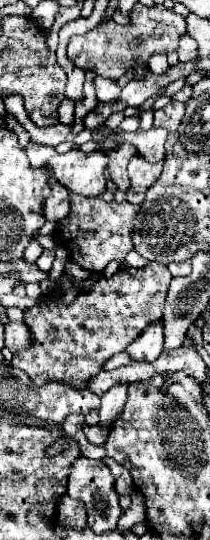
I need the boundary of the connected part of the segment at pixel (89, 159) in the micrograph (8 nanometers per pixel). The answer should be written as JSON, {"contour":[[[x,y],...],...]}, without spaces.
{"contour":[[[66,152],[66,154],[56,154],[54,158],[50,158],[46,166],[54,172],[54,178],[62,186],[70,188],[76,194],[82,194],[82,196],[102,196],[102,192],[106,190],[104,170],[108,166],[108,154],[82,154],[82,156],[76,158],[76,152]]]}

